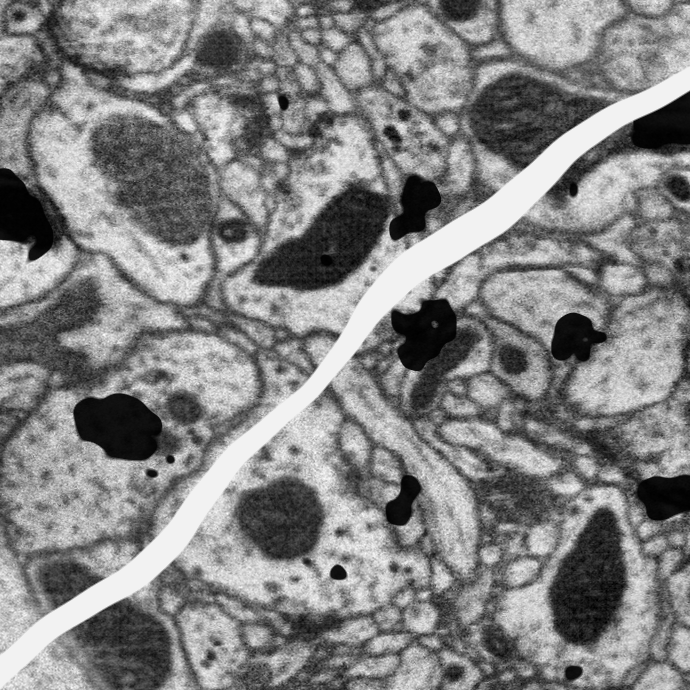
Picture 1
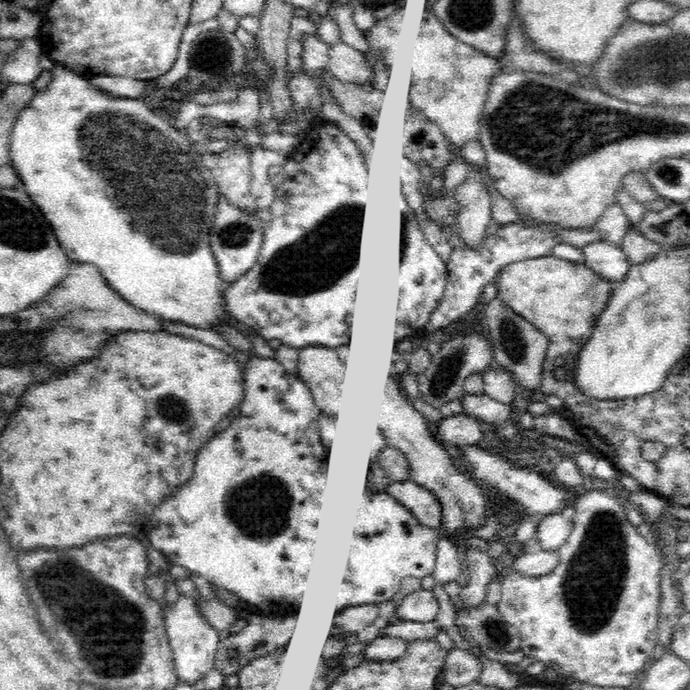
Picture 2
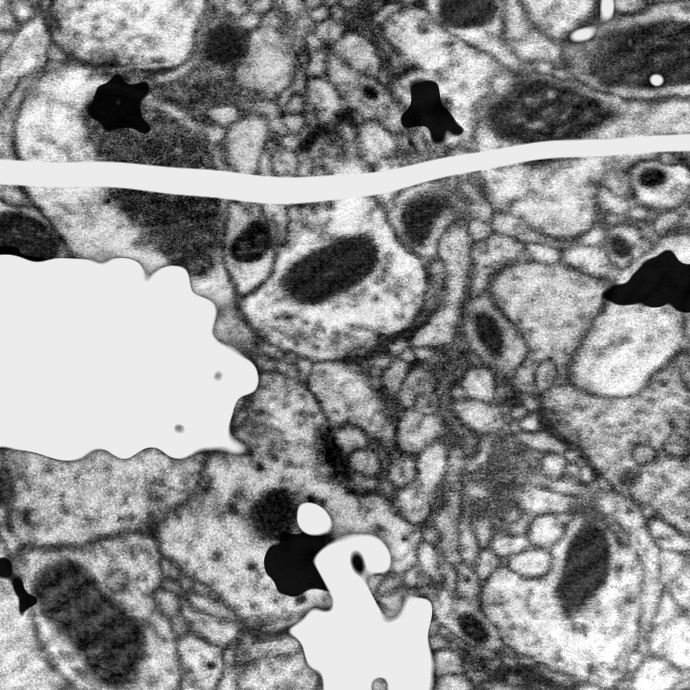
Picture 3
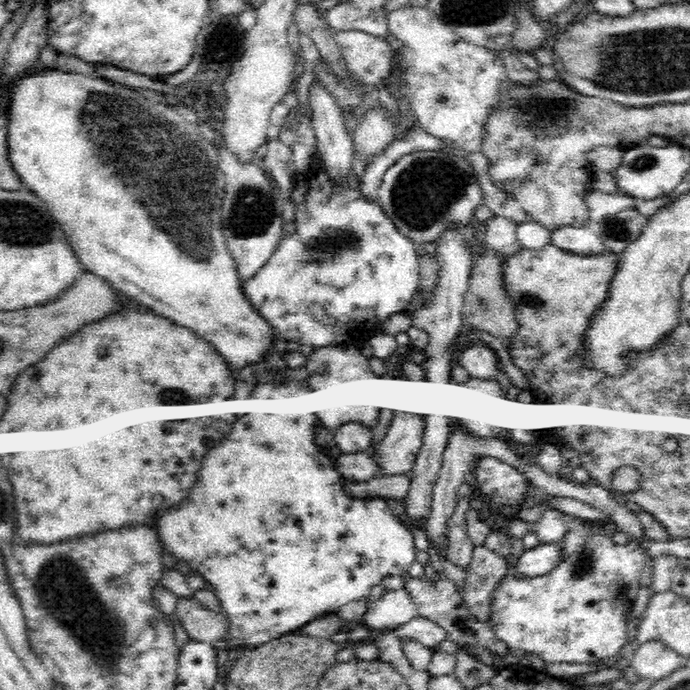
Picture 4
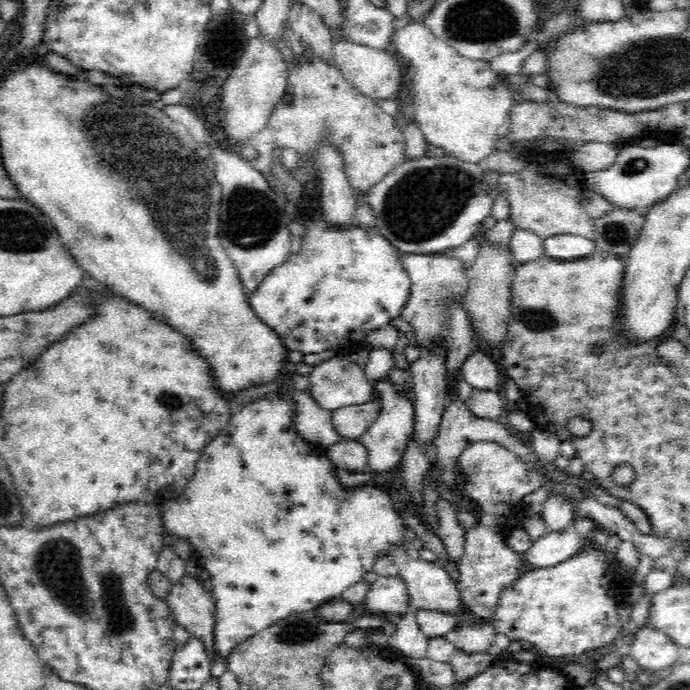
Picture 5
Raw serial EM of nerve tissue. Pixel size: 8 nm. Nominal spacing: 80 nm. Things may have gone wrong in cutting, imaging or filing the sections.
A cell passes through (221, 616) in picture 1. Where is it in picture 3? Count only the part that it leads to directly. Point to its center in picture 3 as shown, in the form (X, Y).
(202, 665)

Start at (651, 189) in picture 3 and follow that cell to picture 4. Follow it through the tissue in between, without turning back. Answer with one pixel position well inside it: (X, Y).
(647, 173)

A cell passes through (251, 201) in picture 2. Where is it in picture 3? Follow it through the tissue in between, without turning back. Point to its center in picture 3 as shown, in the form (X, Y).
(245, 142)

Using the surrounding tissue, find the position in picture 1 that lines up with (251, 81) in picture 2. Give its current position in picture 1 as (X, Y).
(260, 78)

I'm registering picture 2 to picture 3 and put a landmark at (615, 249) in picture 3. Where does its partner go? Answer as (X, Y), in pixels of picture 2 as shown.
(623, 244)

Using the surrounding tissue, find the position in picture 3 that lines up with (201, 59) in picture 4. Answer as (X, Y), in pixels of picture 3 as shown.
(201, 55)

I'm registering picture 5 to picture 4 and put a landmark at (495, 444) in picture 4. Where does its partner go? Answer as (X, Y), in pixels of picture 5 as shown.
(495, 431)

